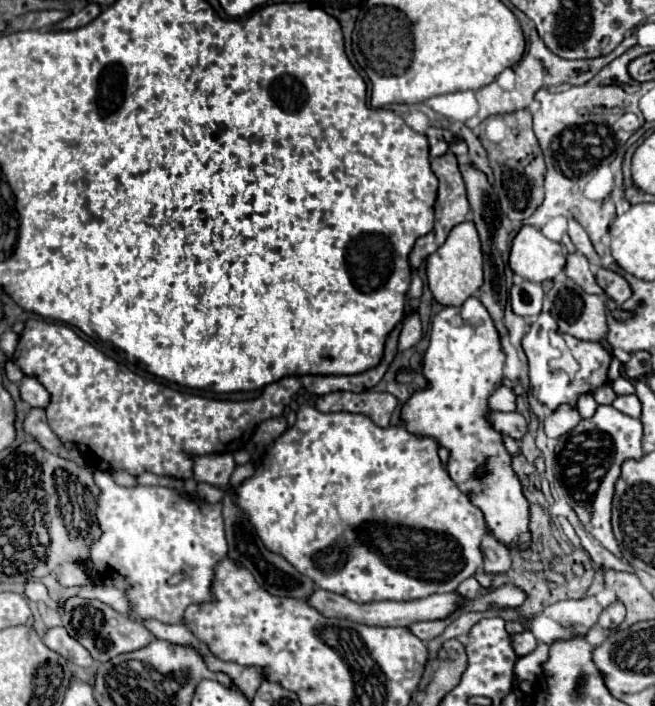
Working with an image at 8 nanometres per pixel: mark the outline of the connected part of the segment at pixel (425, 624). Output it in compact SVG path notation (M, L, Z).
M421 621L417 625L409 625L409 631L415 637L419 637L421 641L429 641L429 639L433 639L433 637L437 637L437 635L443 633L443 625L445 623L447 621Z

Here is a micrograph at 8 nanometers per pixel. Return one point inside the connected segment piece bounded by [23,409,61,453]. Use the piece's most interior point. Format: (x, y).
(35, 423)

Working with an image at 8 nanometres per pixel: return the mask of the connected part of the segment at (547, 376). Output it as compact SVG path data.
M541 313L539 319L531 325L527 335L523 337L523 349L525 349L527 359L529 359L529 383L531 383L529 391L535 399L539 399L551 411L555 411L559 405L577 407L577 399L581 395L593 393L597 387L607 383L607 369L609 369L609 363L611 363L611 355L603 349L601 343L587 343L587 341L579 341L575 337L569 337L567 347L571 349L573 357L579 363L577 373L573 377L569 377L565 371L555 369L551 365L551 361L559 357L559 349L551 347L551 343L549 343L549 329L551 327L557 327L557 321L549 313Z

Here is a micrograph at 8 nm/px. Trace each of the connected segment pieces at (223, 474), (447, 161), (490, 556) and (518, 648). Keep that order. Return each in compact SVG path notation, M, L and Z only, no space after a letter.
M213 453L213 455L195 457L193 475L197 481L225 489L233 469L235 469L235 461L229 453Z
M445 153L445 155L437 157L437 159L431 159L431 171L439 179L439 191L437 191L437 201L435 201L435 225L433 225L431 233L427 233L425 237L417 239L417 243L415 243L413 251L411 251L411 257L409 257L413 269L417 269L425 257L435 253L445 243L449 231L455 225L463 223L467 213L469 213L469 203L467 203L467 195L465 195L465 183L463 183L463 177L459 173L457 157L453 153Z
M487 533L481 541L483 553L483 571L487 573L505 573L511 567L511 549L501 543L493 533Z
M523 631L519 635L513 635L511 641L513 641L513 649L515 649L517 657L529 655L535 649L535 637L531 635L531 631Z

